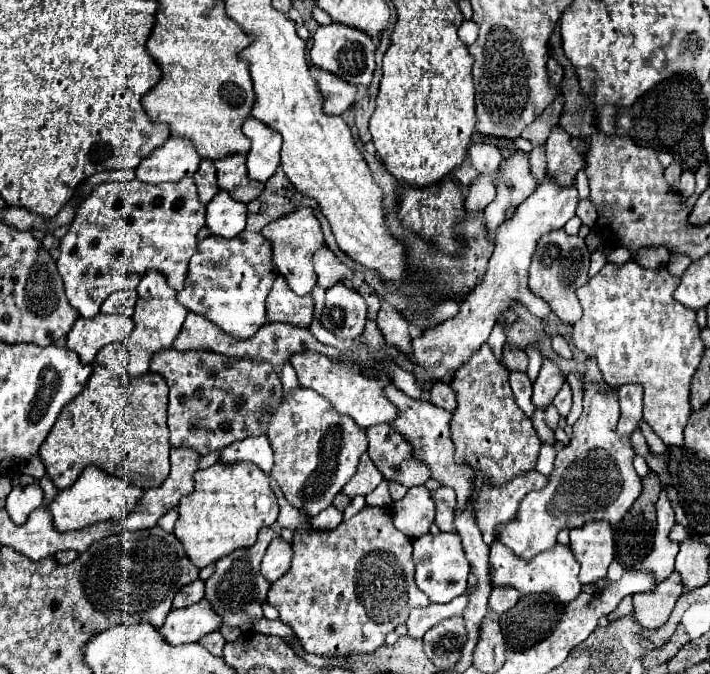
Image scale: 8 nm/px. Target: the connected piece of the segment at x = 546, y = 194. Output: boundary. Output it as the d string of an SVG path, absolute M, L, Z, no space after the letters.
M545 177L545 181L535 189L535 193L517 207L515 215L497 229L495 251L491 255L489 271L483 283L461 303L461 309L453 319L447 319L435 329L429 329L421 337L413 339L413 353L407 357L415 365L413 373L417 375L417 383L423 389L429 389L431 383L441 381L447 373L455 373L473 353L479 351L479 347L489 339L497 313L503 311L509 301L517 299L533 315L549 317L551 313L549 305L541 301L537 295L533 295L527 287L527 269L537 245L535 241L547 231L561 229L575 215L575 209L577 209L577 189L561 187L549 177Z

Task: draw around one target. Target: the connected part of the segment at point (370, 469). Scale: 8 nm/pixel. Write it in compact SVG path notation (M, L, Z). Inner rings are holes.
M367 453L361 455L357 473L353 475L353 479L343 487L343 493L349 497L355 495L369 495L379 483L383 481L383 475L377 471L377 467L373 465L373 461L369 459Z

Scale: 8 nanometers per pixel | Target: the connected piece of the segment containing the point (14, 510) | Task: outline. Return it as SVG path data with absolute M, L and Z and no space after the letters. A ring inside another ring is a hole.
M39 483L25 485L25 487L13 487L13 491L7 497L7 513L13 523L23 525L29 513L43 505L43 489Z

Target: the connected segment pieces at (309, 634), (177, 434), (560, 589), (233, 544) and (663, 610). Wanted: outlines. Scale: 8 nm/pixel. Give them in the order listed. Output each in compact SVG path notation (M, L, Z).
M365 507L363 511L359 511L357 515L353 515L351 519L343 519L333 531L295 531L293 535L293 551L295 551L295 557L293 557L293 563L291 563L291 569L273 583L271 591L269 591L269 601L271 605L279 611L281 615L281 621L283 623L289 623L295 631L295 635L301 639L303 647L307 653L317 653L317 655L357 655L357 653L373 653L377 651L383 643L385 643L385 635L395 631L395 627L399 623L405 623L407 621L407 615L413 607L425 607L429 605L429 597L415 585L415 579L413 579L413 573L415 573L415 563L413 563L413 545L411 545L411 539L407 535L401 535L401 531L395 529L393 525L393 519L391 519L391 513L383 507Z
M169 347L153 355L151 371L163 375L171 389L169 391L171 447L187 447L197 451L199 455L221 451L229 443L241 441L249 435L265 435L273 407L279 405L283 395L281 379L273 371L273 367L269 367L269 363L253 363L251 359L233 359L227 355L217 355L213 351L177 351L175 347Z
M493 543L493 547L491 547L491 579L493 579L493 585L511 585L521 595L551 593L555 597L555 601L569 603L581 593L581 583L579 583L577 575L579 575L579 563L577 563L577 559L573 559L567 545L557 543L553 549L535 555L535 559L529 563L525 563L517 555L513 555L513 551L509 551L509 547L505 547L503 543Z
M215 463L209 469L197 471L195 491L181 499L177 511L179 519L175 523L175 537L181 541L193 565L201 569L231 555L235 549L251 547L261 527L271 527L277 521L279 505L269 487L269 475L253 467L253 463Z
M673 571L673 575L663 579L653 591L633 595L631 617L639 623L641 629L659 629L667 623L681 593L681 575Z

